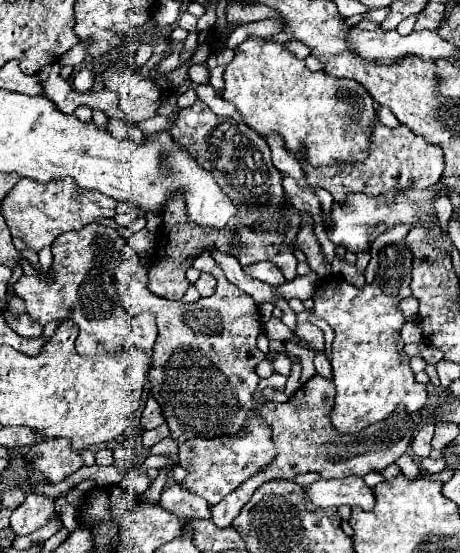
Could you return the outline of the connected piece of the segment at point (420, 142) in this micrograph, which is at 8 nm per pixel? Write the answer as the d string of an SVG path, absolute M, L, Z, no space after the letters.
M374 124L370 154L364 164L340 164L340 166L320 166L320 168L302 164L302 170L306 172L308 182L312 186L328 190L340 202L350 192L366 192L370 196L378 196L394 188L434 186L442 176L444 158L438 146L426 144L426 140L416 136L408 126L386 128L384 124Z

